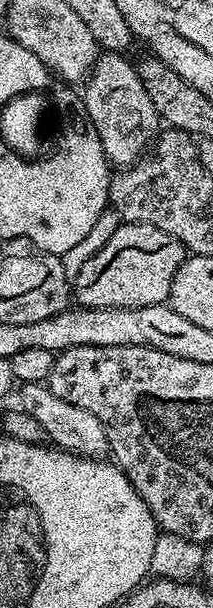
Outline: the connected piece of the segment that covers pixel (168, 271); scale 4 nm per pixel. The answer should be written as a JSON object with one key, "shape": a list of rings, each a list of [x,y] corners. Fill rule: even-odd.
{"shape":[[[135,221],[119,224],[117,231],[112,235],[112,239],[108,239],[108,243],[104,243],[104,247],[100,247],[100,251],[96,251],[96,255],[92,255],[92,259],[88,259],[88,263],[84,263],[84,267],[80,267],[80,275],[73,277],[73,300],[83,309],[139,309],[140,307],[152,307],[169,302],[172,279],[176,275],[180,263],[185,261],[187,256],[188,250],[186,246],[180,243],[180,239],[168,235],[168,231],[160,231],[160,227],[152,227],[148,223],[136,223]]]}

